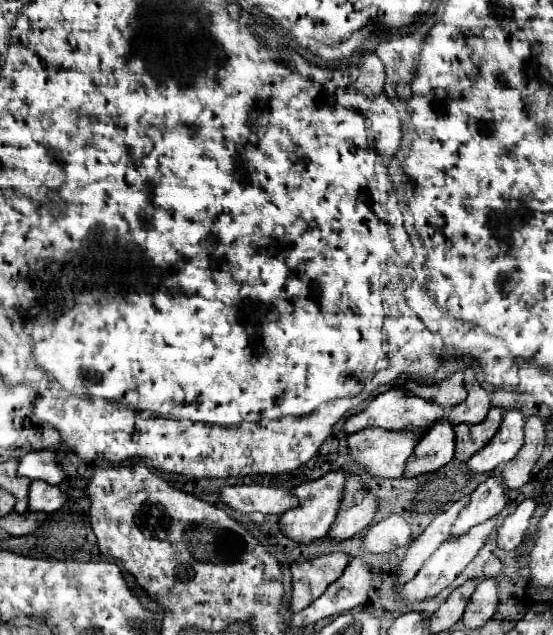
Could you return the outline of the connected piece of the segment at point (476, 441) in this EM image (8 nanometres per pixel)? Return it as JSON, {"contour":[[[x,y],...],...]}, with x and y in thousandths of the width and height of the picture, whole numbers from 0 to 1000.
{"contour":[[[890,639],[875,665],[868,668],[828,668],[825,671],[825,721],[828,724],[850,724],[864,709],[872,709],[886,690],[897,683],[904,665],[908,665],[911,646],[901,639]]]}

